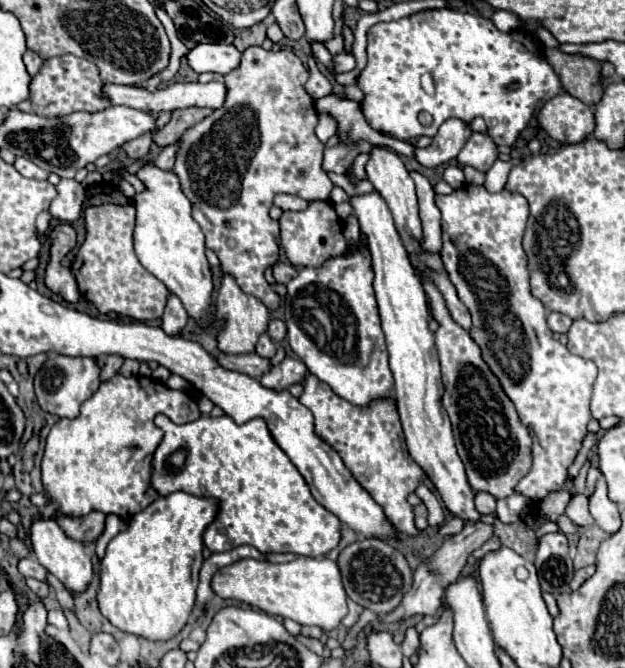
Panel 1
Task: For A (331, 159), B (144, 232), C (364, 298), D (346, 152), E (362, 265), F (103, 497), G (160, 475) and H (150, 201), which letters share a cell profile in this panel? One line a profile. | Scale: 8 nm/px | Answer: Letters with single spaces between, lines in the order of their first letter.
A D
B H
C E
F
G

